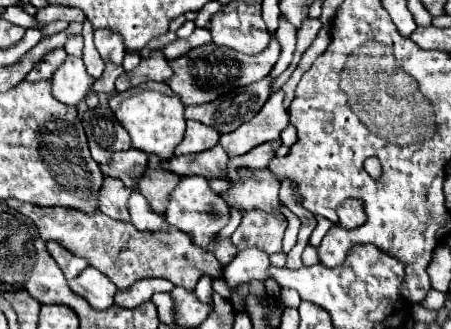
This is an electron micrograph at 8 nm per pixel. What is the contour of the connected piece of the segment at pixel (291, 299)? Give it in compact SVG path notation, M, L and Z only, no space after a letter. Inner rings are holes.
M282 288L280 292L280 300L285 307L298 307L302 299L298 292L290 288Z

